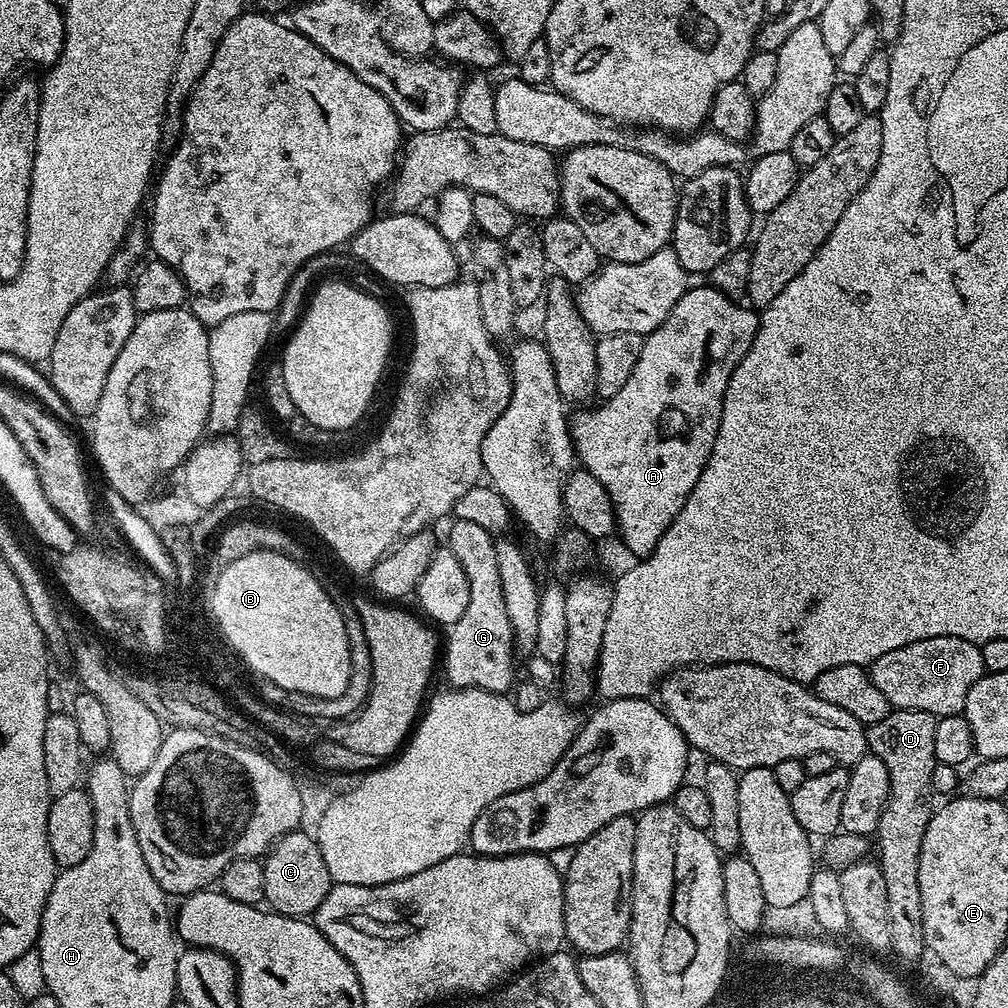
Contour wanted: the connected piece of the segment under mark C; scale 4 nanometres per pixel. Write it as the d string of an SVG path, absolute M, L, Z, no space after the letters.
M304 830L286 833L268 849L262 863L266 874L264 904L283 916L311 917L318 906L322 906L322 900L334 883L330 870L326 870L326 858L322 858L322 850L315 835L308 833L307 836Z

